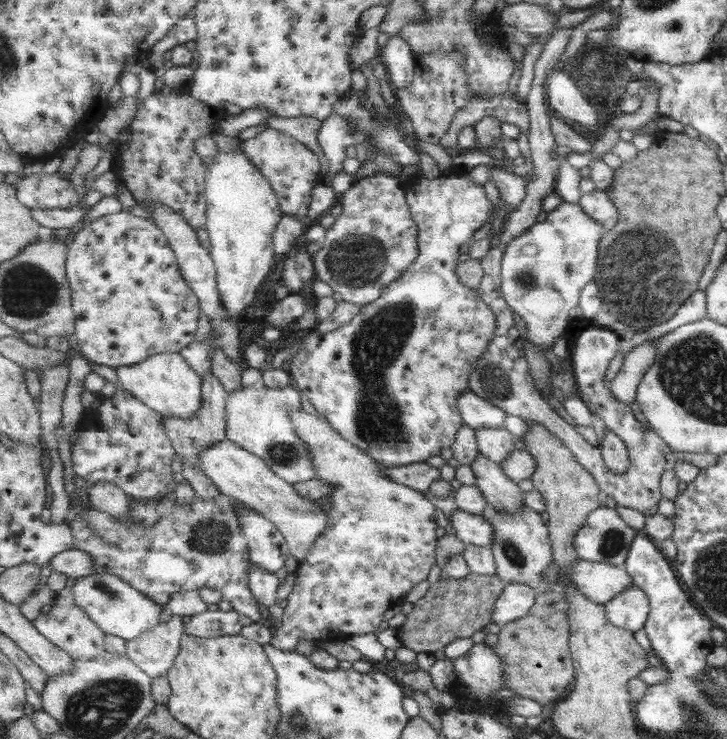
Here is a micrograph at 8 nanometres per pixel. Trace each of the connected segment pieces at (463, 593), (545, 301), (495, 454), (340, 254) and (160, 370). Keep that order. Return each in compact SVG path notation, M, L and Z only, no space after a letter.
M473 572L462 579L447 576L438 580L429 586L423 597L414 602L406 621L397 629L398 639L415 654L433 654L445 650L450 642L457 639L473 638L493 622L497 599L506 585L507 582L498 574L487 576Z
M561 202L554 210L545 214L543 222L534 223L521 236L513 239L504 247L502 258L501 279L503 279L503 295L514 312L521 316L527 329L527 336L533 344L543 353L543 348L552 347L552 343L567 329L567 313L578 305L582 289L593 282L596 275L596 262L598 259L598 242L604 233L601 225L581 210L579 204Z
M479 428L475 435L480 452L499 464L517 450L516 436L505 428Z
M377 174L377 176L369 176L369 178L356 179L350 189L340 196L339 204L342 205L342 213L336 219L334 225L327 229L326 239L321 243L321 248L313 253L316 278L329 285L333 292L340 294L343 300L361 306L370 305L373 301L377 301L378 298L381 298L383 291L392 283L395 283L395 281L399 281L399 278L405 275L406 270L411 268L414 262L418 260L420 251L418 239L419 226L417 226L417 222L415 222L413 216L411 216L409 204L407 204L407 192L401 188L401 182L399 182L398 178L393 178L393 176L389 176L389 174Z
M159 353L139 364L118 366L116 372L123 389L128 390L153 410L164 414L166 418L189 420L189 418L197 418L196 414L202 409L203 378L191 368L190 363L181 353Z

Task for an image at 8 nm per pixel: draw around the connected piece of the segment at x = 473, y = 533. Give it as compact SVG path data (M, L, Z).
M458 508L453 512L448 528L467 544L492 548L495 527L482 514L476 515Z

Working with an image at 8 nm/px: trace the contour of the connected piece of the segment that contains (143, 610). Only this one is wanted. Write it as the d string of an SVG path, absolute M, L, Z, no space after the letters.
M93 573L77 579L73 585L74 597L93 622L97 623L107 635L119 636L127 641L134 640L141 634L149 633L157 624L161 624L163 612L168 612L158 602L137 590L131 583L119 575L109 573Z

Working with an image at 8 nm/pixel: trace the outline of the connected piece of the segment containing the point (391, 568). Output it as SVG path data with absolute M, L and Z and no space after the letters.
M290 410L289 418L312 452L318 478L334 488L328 511L330 524L307 558L298 562L282 622L271 640L271 646L279 650L295 651L301 640L340 641L348 636L372 634L379 629L385 612L400 604L419 582L427 580L431 568L439 564L436 558L439 538L435 530L443 522L440 511L427 500L423 491L391 480L379 462L355 443L344 439L325 418L301 410Z

